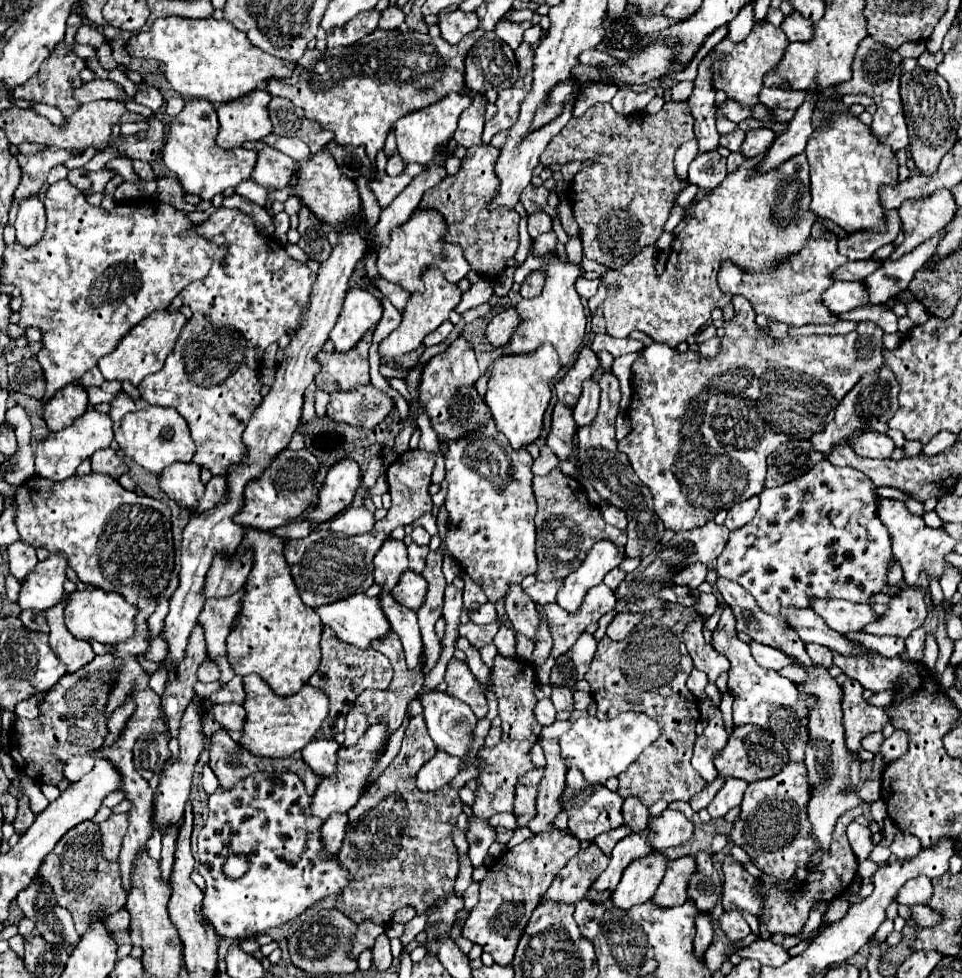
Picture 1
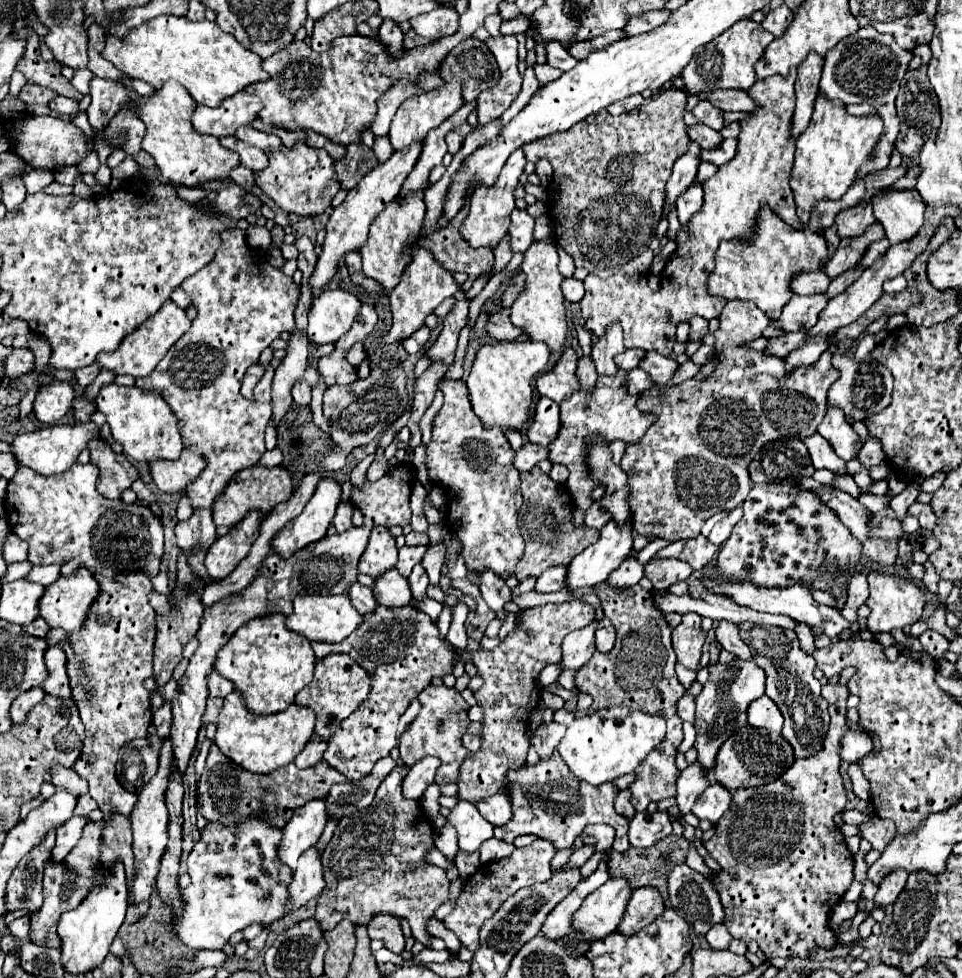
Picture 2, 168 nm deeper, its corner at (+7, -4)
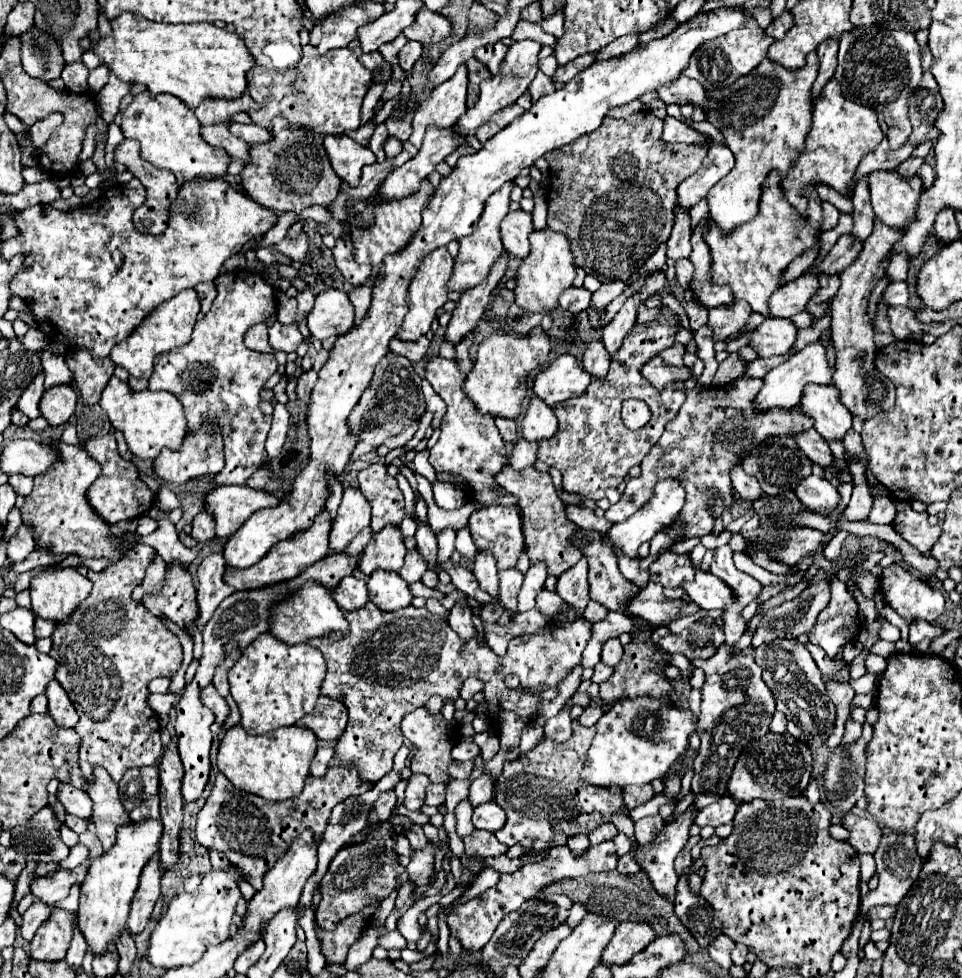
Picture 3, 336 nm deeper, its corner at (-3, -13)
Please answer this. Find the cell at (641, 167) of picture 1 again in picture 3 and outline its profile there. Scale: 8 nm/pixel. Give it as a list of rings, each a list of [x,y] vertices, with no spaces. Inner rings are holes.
[[[646,110],[620,120],[608,118],[596,132],[580,136],[580,140],[544,156],[550,164],[550,192],[546,198],[548,228],[568,236],[576,264],[602,284],[610,280],[626,280],[668,240],[674,224],[676,188],[686,176],[700,168],[706,156],[706,148],[662,142],[662,124],[660,118]]]

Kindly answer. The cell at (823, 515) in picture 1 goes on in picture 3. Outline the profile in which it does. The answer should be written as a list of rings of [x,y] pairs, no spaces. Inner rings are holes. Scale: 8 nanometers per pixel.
[[[740,466],[732,468],[732,486],[734,486],[734,492],[738,492],[744,500],[760,498],[762,494],[758,482],[752,476],[748,476]]]

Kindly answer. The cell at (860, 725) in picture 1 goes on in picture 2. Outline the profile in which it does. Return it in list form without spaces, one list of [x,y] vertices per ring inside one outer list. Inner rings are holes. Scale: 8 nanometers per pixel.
[[[824,685],[822,687],[822,697],[828,701],[828,711],[830,711],[830,729],[824,737],[824,745],[822,745],[822,751],[814,757],[808,757],[808,759],[796,759],[794,767],[790,767],[790,771],[786,771],[786,775],[780,775],[774,783],[768,783],[766,787],[750,787],[750,789],[742,789],[742,791],[736,791],[732,795],[732,805],[730,809],[726,811],[726,815],[722,815],[722,819],[716,823],[716,833],[714,837],[706,843],[706,849],[710,851],[710,855],[722,865],[722,871],[718,873],[718,877],[714,879],[714,887],[716,891],[720,893],[720,899],[722,899],[722,905],[724,905],[724,925],[728,927],[728,931],[732,933],[734,939],[740,939],[744,943],[750,943],[750,941],[756,941],[760,945],[760,949],[768,955],[768,957],[802,957],[806,959],[808,957],[808,951],[812,947],[834,947],[836,943],[836,937],[832,933],[832,929],[828,927],[828,915],[830,915],[830,909],[842,899],[842,895],[846,893],[846,889],[850,887],[850,883],[854,881],[854,859],[844,843],[844,835],[842,831],[836,827],[836,823],[832,821],[834,815],[844,811],[847,804],[846,789],[844,789],[844,783],[842,783],[842,775],[840,775],[840,765],[842,765],[842,757],[840,757],[840,739],[842,735],[850,729],[848,727],[848,719],[846,719],[846,699],[848,699],[848,689],[846,685]]]

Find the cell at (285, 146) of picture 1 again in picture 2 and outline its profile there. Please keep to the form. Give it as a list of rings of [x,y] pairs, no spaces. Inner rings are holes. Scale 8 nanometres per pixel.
[[[240,127],[236,131],[236,137],[240,137],[240,141],[248,143],[248,145],[254,145],[258,149],[278,149],[278,147],[284,147],[282,145],[282,139],[276,137],[276,135],[270,135],[270,133],[264,133],[264,131],[256,131],[254,127]]]

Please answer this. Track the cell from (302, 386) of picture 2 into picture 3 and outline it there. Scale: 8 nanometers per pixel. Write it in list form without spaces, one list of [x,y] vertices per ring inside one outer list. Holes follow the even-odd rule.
[[[308,370],[304,372],[300,378],[298,378],[298,386],[296,386],[296,394],[298,394],[298,400],[302,402],[310,402],[310,392],[316,384],[316,372],[314,370]]]

